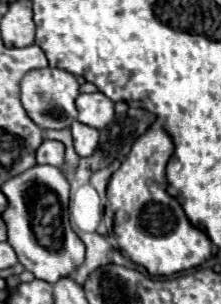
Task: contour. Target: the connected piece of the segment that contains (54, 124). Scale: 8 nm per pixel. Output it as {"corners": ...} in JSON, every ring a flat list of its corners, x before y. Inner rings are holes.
{"corners":[[33,69,21,79,21,103,35,125,41,129,67,129,77,121,75,99,79,95,79,83,73,73,63,69]]}

